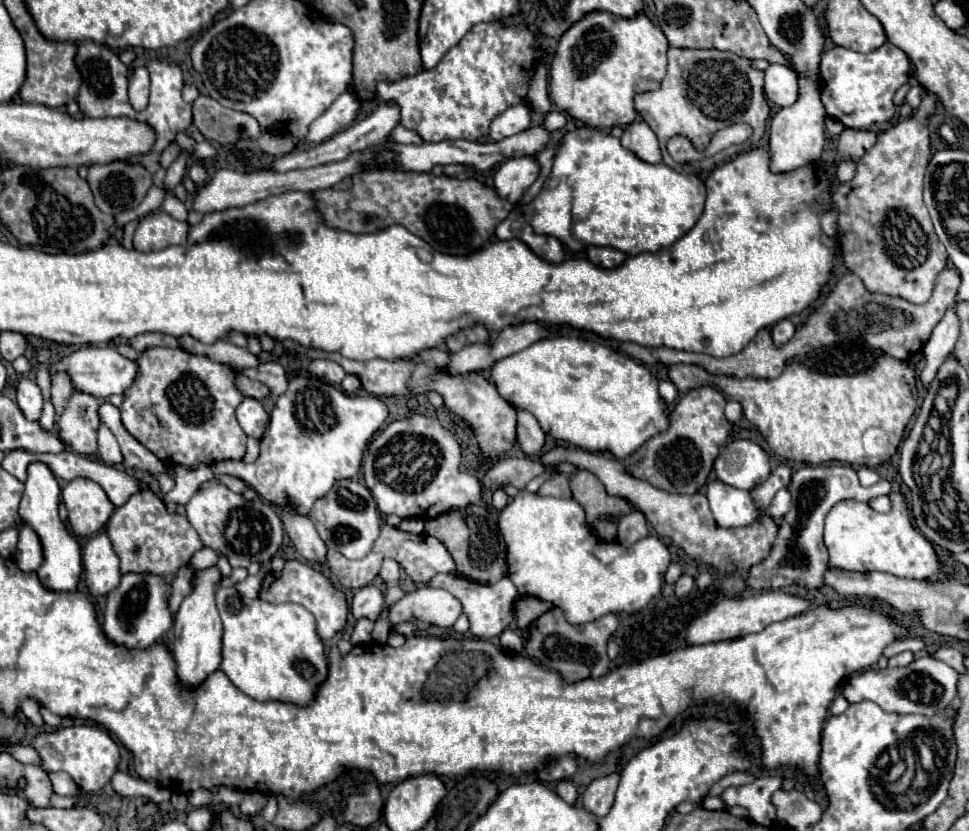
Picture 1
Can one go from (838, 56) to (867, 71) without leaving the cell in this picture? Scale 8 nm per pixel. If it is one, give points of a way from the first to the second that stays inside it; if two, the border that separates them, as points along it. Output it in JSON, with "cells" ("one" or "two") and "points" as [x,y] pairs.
{"cells":"one","points":[[854,61]]}

